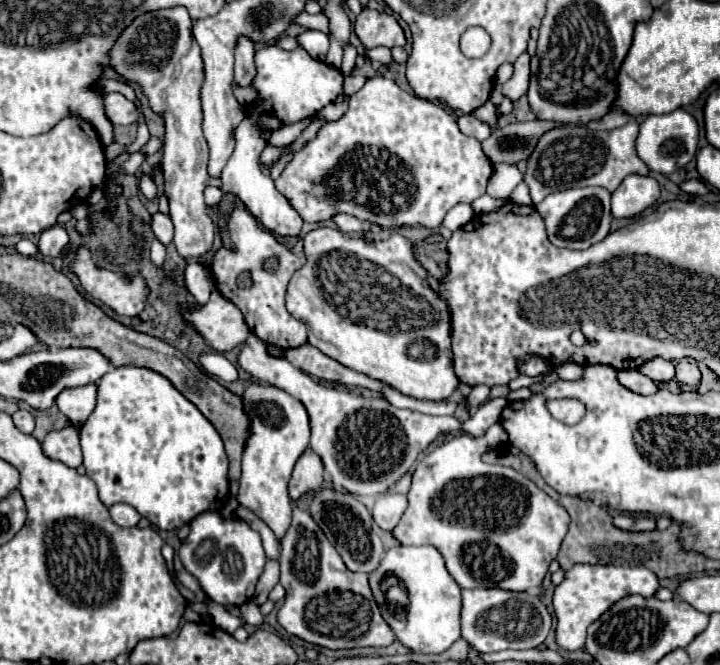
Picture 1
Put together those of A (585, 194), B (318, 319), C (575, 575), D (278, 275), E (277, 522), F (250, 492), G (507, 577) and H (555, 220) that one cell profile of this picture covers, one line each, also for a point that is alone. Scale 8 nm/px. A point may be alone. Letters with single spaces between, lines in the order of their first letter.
A H
B
C
D
E F
G

